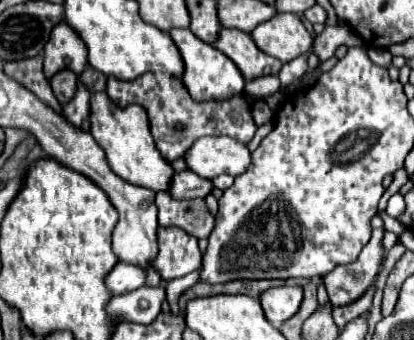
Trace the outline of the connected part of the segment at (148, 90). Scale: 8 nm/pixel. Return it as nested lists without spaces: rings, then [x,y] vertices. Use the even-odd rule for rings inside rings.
[[[145,73],[137,77],[135,81],[119,81],[115,77],[107,77],[105,93],[119,107],[137,103],[143,109],[147,109],[151,133],[155,137],[157,149],[169,163],[175,159],[181,159],[191,149],[191,145],[203,135],[231,135],[243,143],[249,143],[257,131],[257,125],[251,117],[251,105],[245,101],[243,95],[229,97],[223,101],[199,101],[197,103],[195,99],[191,99],[181,79],[173,75]]]

